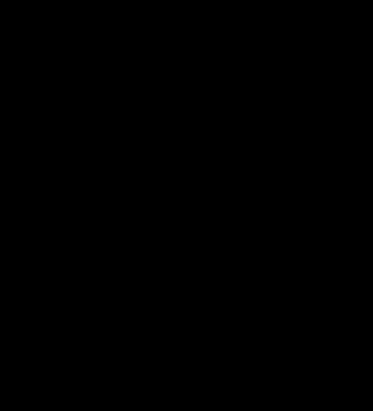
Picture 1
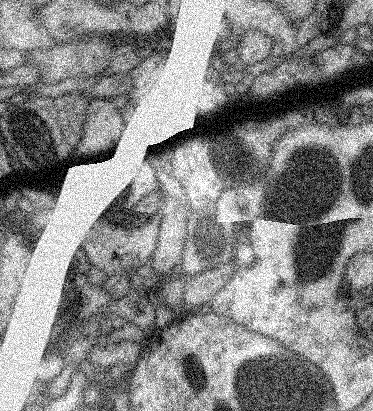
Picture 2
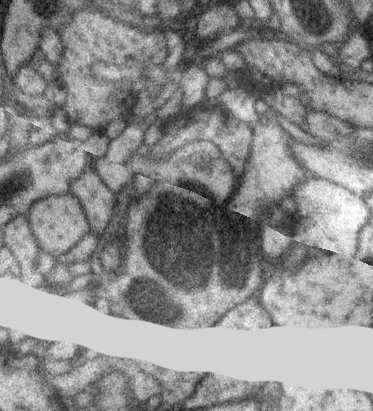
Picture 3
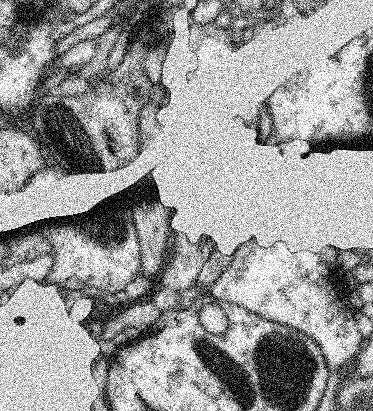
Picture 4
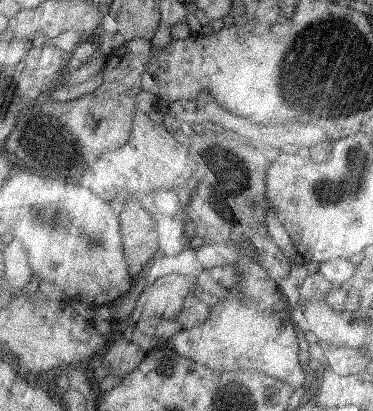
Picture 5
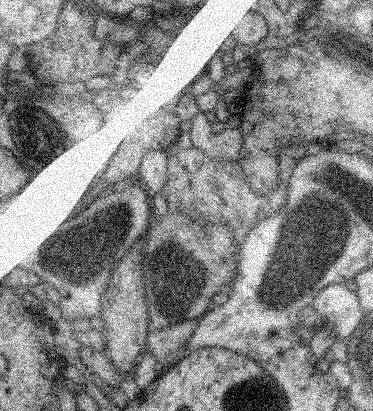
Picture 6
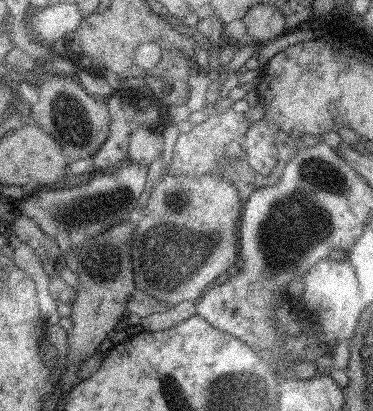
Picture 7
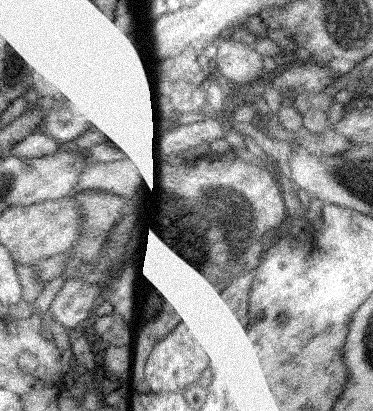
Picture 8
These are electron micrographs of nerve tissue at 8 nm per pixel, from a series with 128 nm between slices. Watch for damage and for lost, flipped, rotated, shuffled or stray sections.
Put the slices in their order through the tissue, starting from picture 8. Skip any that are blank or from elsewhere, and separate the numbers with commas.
8, 3, 7, 6, 2, 4, 5

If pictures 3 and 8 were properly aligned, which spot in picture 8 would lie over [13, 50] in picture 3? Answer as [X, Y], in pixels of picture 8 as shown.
[47, 89]

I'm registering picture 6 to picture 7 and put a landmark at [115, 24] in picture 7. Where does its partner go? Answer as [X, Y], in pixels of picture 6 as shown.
[73, 32]

